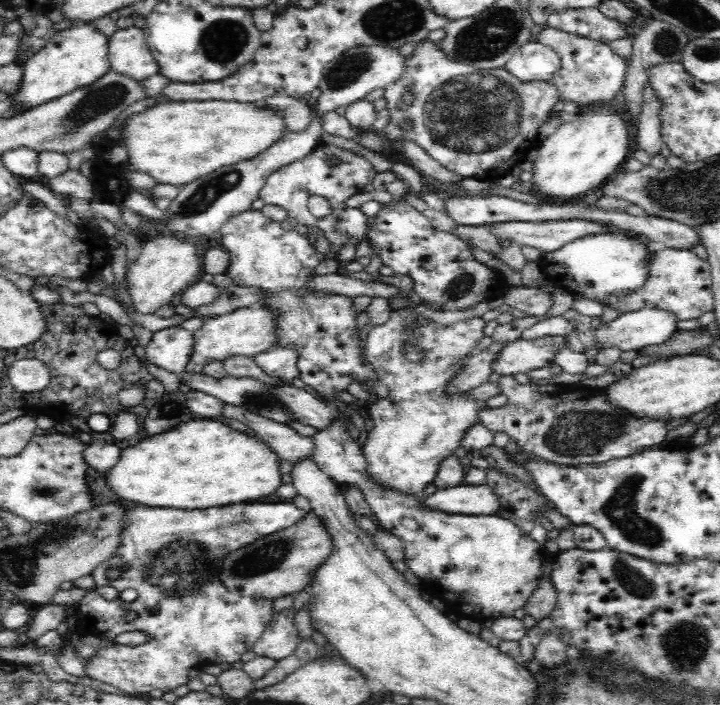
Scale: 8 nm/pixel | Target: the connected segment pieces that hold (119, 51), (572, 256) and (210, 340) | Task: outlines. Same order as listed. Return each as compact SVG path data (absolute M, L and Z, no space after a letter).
M118 29L109 40L108 61L116 73L138 82L159 74L159 64L152 57L142 29Z
M596 231L577 237L555 251L543 253L538 261L550 283L564 287L573 295L582 295L604 304L610 296L626 298L647 283L653 252L654 246L648 239L620 232Z
M260 304L238 308L234 312L211 319L203 319L202 327L193 332L194 346L184 372L202 373L202 368L208 362L223 361L231 356L253 357L272 348L280 336L278 324L280 324L280 313L270 305Z

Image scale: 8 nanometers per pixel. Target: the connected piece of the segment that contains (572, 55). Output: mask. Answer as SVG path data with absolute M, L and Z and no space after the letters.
M546 27L538 34L537 42L551 46L560 55L561 68L549 82L558 87L559 100L562 104L566 104L567 109L574 110L575 107L597 104L600 101L612 104L612 100L621 96L629 64L614 53L608 43L588 40L550 27Z

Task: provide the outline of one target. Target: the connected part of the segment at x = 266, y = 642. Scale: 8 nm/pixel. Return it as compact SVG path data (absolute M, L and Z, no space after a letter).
M284 609L272 618L256 640L253 651L256 656L272 657L274 660L286 659L296 647L301 647L298 630L294 625L297 612Z

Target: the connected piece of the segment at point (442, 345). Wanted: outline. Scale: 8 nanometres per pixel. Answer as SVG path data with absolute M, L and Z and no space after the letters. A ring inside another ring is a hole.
M398 310L392 312L390 320L373 327L366 336L365 340L365 358L372 365L372 371L378 376L378 380L386 385L388 396L373 400L370 405L369 418L372 418L374 427L367 432L367 439L363 445L363 455L367 460L367 471L372 474L372 481L380 481L384 486L391 486L394 490L408 494L420 494L424 488L435 480L436 471L439 470L439 464L443 462L447 456L452 455L454 450L462 443L463 436L466 432L480 422L480 412L488 408L485 401L478 401L470 395L468 391L448 391L448 384L452 382L452 378L456 378L464 364L466 364L466 354L474 348L474 344L482 338L482 326L484 322L480 318L468 320L468 322L460 322L452 328L442 328L442 326L434 326L424 324L424 326L416 326L406 322L406 318L414 316L414 312L408 310ZM410 326L410 328L420 328L422 336L412 338L402 334L402 330ZM406 348L413 348L411 352L417 352L419 361L408 359L406 356Z

